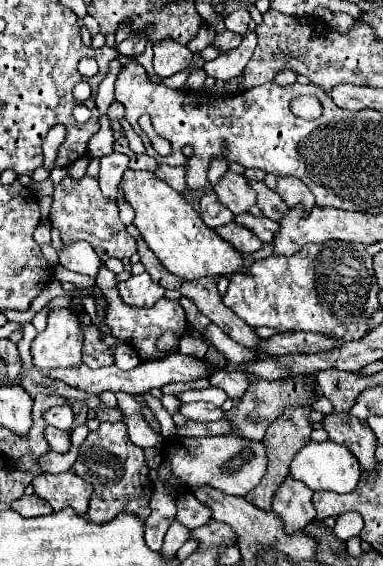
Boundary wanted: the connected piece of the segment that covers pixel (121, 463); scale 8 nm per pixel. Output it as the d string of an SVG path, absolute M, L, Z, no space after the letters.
M101 422L101 426L95 432L89 432L83 444L79 446L79 456L73 464L73 472L95 486L95 492L89 502L89 512L87 512L89 520L103 524L121 512L129 512L129 514L133 512L143 520L149 516L151 482L147 476L149 470L143 458L143 448L135 446L129 440L123 422Z

